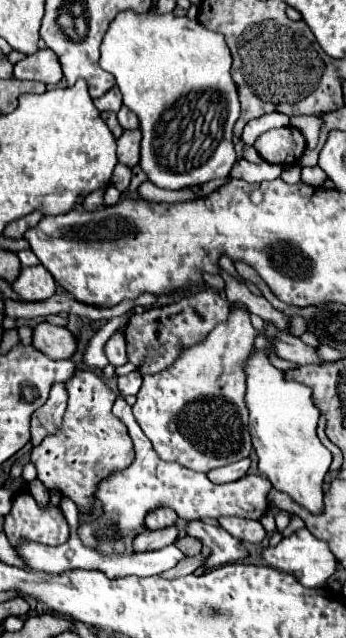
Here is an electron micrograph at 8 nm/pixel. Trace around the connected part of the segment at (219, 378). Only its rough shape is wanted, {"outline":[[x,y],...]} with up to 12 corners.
{"outline":[[248,310],[144,378],[134,418],[164,462],[248,458]]}

